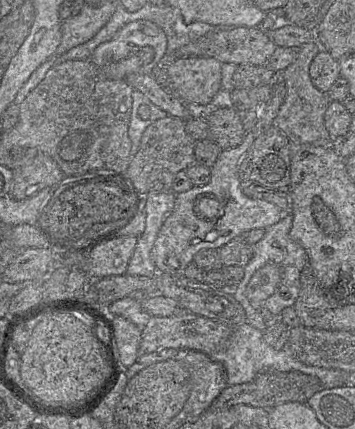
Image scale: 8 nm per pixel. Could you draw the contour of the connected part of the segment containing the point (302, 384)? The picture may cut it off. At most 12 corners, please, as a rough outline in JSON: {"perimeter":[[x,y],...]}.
{"perimeter":[[268,370],[227,386],[210,407],[307,403],[321,381]]}

